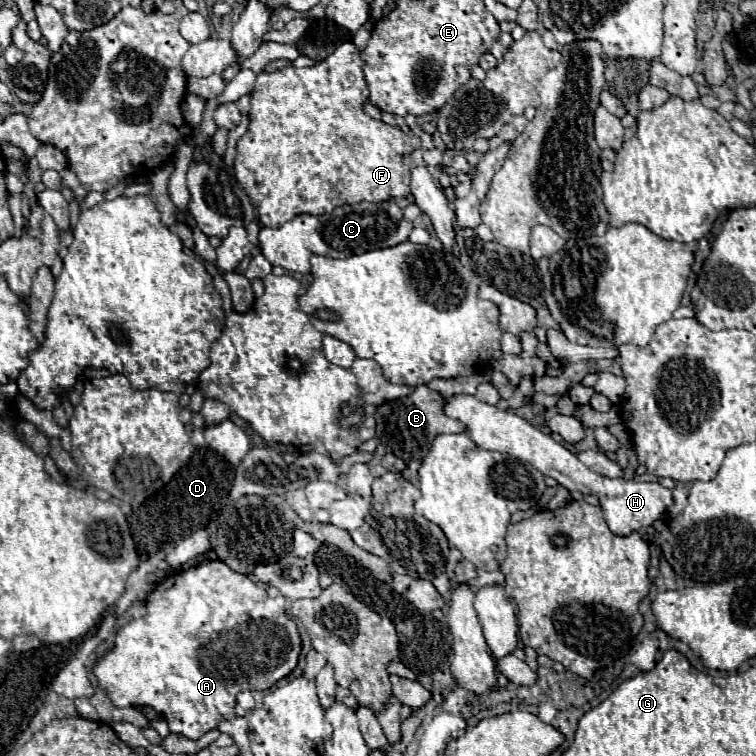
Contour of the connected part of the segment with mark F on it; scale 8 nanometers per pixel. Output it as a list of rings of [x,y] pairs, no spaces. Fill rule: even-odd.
[[[345,42],[341,44],[331,56],[327,56],[325,60],[317,62],[313,68],[295,68],[295,66],[287,66],[283,70],[277,72],[259,72],[255,86],[251,90],[251,110],[249,110],[249,128],[247,134],[243,134],[237,142],[237,156],[235,156],[235,178],[237,182],[243,186],[243,190],[247,192],[247,196],[251,198],[253,206],[257,208],[257,216],[261,220],[263,226],[267,228],[279,228],[281,224],[293,220],[299,214],[327,214],[331,210],[335,210],[337,206],[343,204],[357,204],[361,200],[369,200],[369,202],[383,202],[389,198],[405,198],[409,194],[409,172],[411,172],[411,152],[413,152],[413,140],[401,132],[395,126],[389,126],[381,120],[373,120],[363,112],[363,104],[369,100],[369,90],[367,90],[367,82],[363,76],[363,62],[359,58],[359,50],[353,42]]]

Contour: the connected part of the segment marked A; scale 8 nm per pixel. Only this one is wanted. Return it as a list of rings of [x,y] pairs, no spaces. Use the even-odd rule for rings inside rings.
[[[206,560],[183,572],[169,574],[147,596],[147,616],[125,624],[117,632],[113,648],[99,658],[95,666],[99,686],[115,706],[151,706],[167,720],[171,732],[197,740],[217,728],[221,720],[235,718],[235,698],[243,688],[267,690],[295,670],[301,654],[301,634],[297,624],[287,616],[285,604],[287,600],[283,596],[271,598],[263,584],[231,570],[221,560]]]

